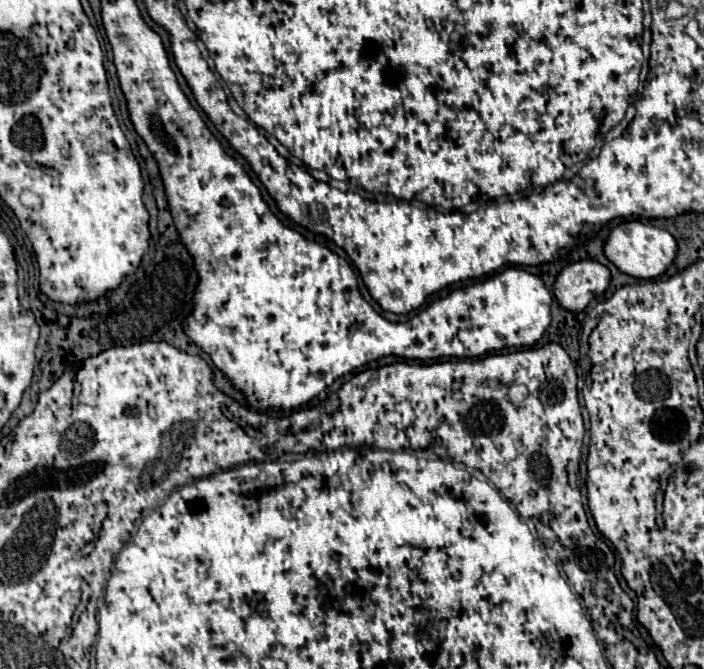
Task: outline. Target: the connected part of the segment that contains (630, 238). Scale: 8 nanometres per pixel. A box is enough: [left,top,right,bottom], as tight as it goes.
[604,220,678,280]

